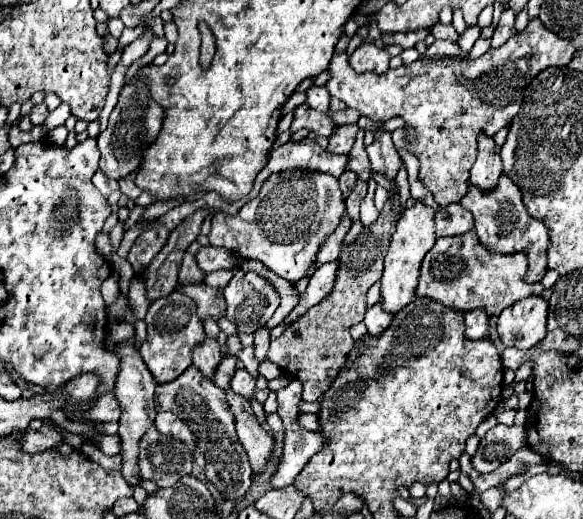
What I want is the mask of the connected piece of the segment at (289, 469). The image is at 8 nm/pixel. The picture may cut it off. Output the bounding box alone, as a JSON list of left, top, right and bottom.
[272,417,326,487]

